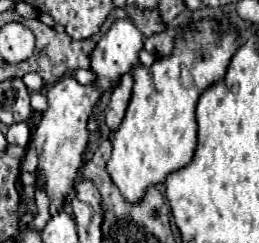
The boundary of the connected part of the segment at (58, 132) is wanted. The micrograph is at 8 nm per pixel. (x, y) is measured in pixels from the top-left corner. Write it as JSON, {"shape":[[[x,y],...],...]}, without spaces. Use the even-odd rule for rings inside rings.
{"shape":[[[72,75],[62,77],[54,87],[48,89],[48,109],[42,113],[42,119],[34,131],[32,147],[38,153],[38,179],[44,183],[44,193],[50,199],[50,215],[56,215],[66,203],[74,187],[78,169],[84,163],[84,153],[88,145],[88,117],[100,99],[100,91],[94,85],[80,85]]]}

